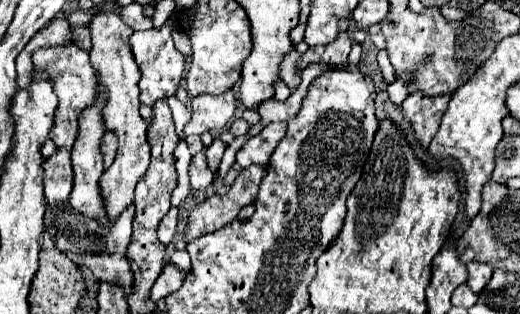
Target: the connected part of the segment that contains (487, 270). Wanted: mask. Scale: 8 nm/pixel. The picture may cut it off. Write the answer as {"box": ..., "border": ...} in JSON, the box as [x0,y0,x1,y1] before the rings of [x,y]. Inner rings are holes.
{"box":[466,262,492,294],"border":[[[470,262],[468,264],[468,280],[466,280],[466,284],[476,294],[490,282],[490,278],[492,278],[492,266],[486,266],[486,264],[480,264],[480,262]]]}

